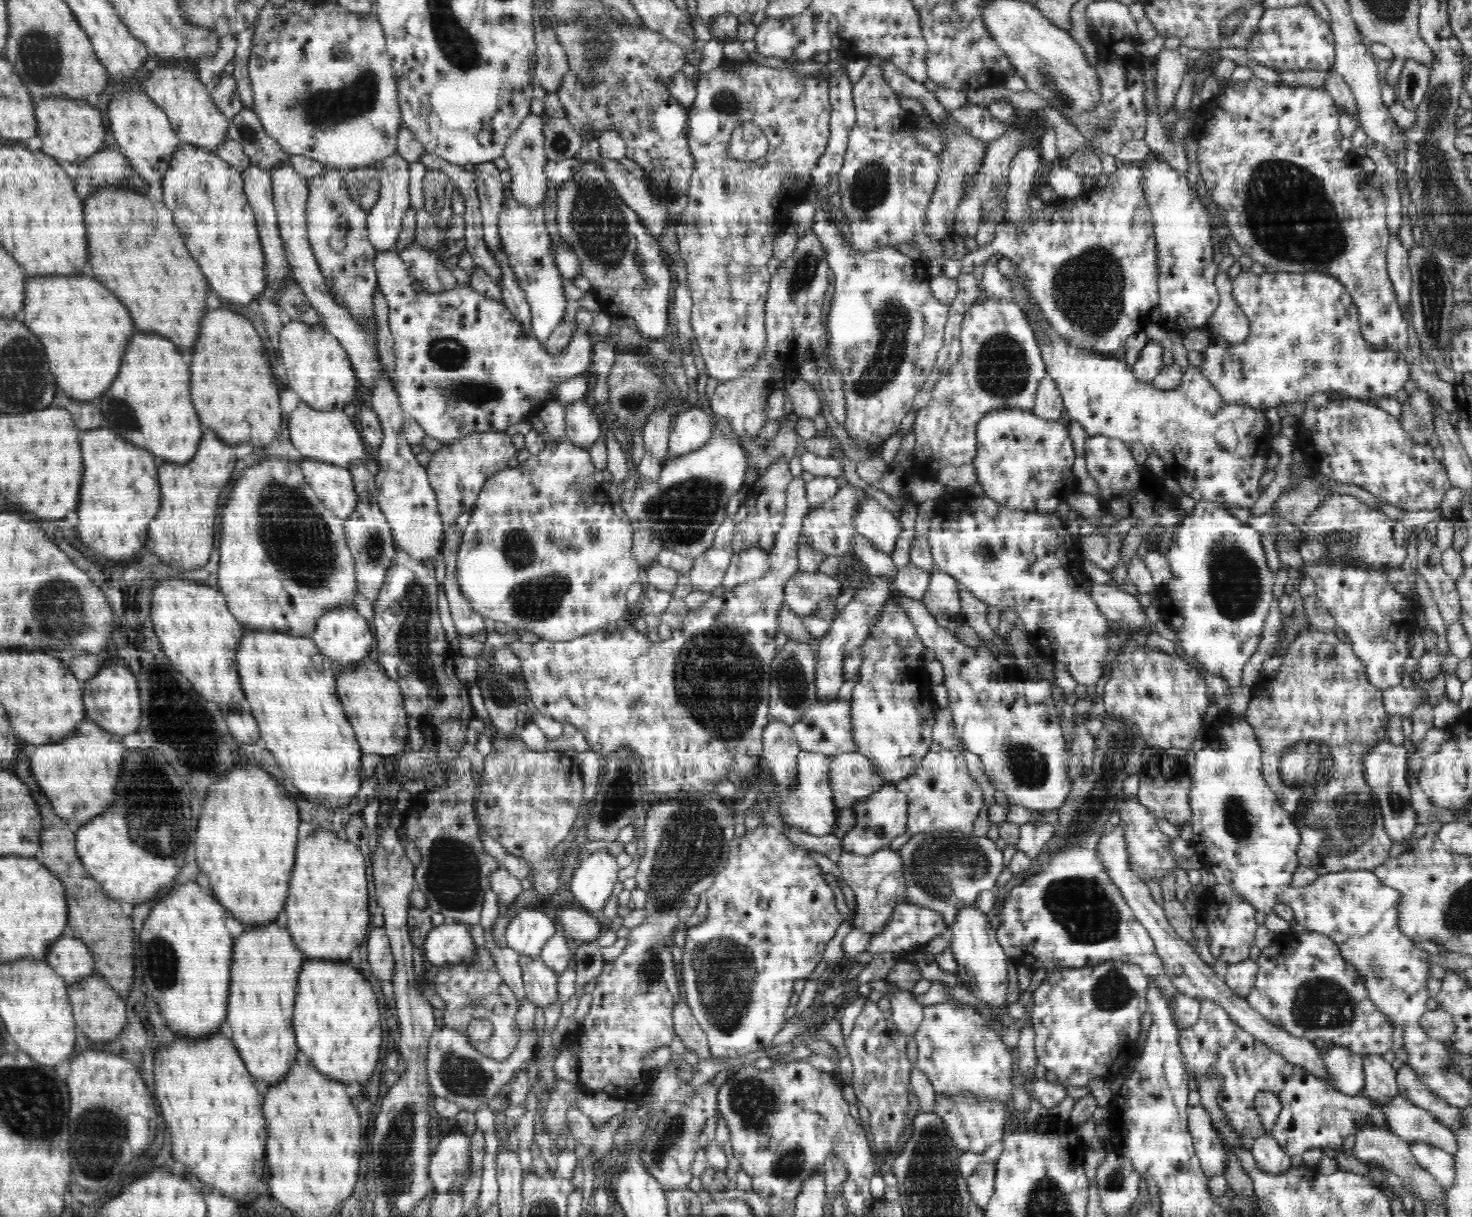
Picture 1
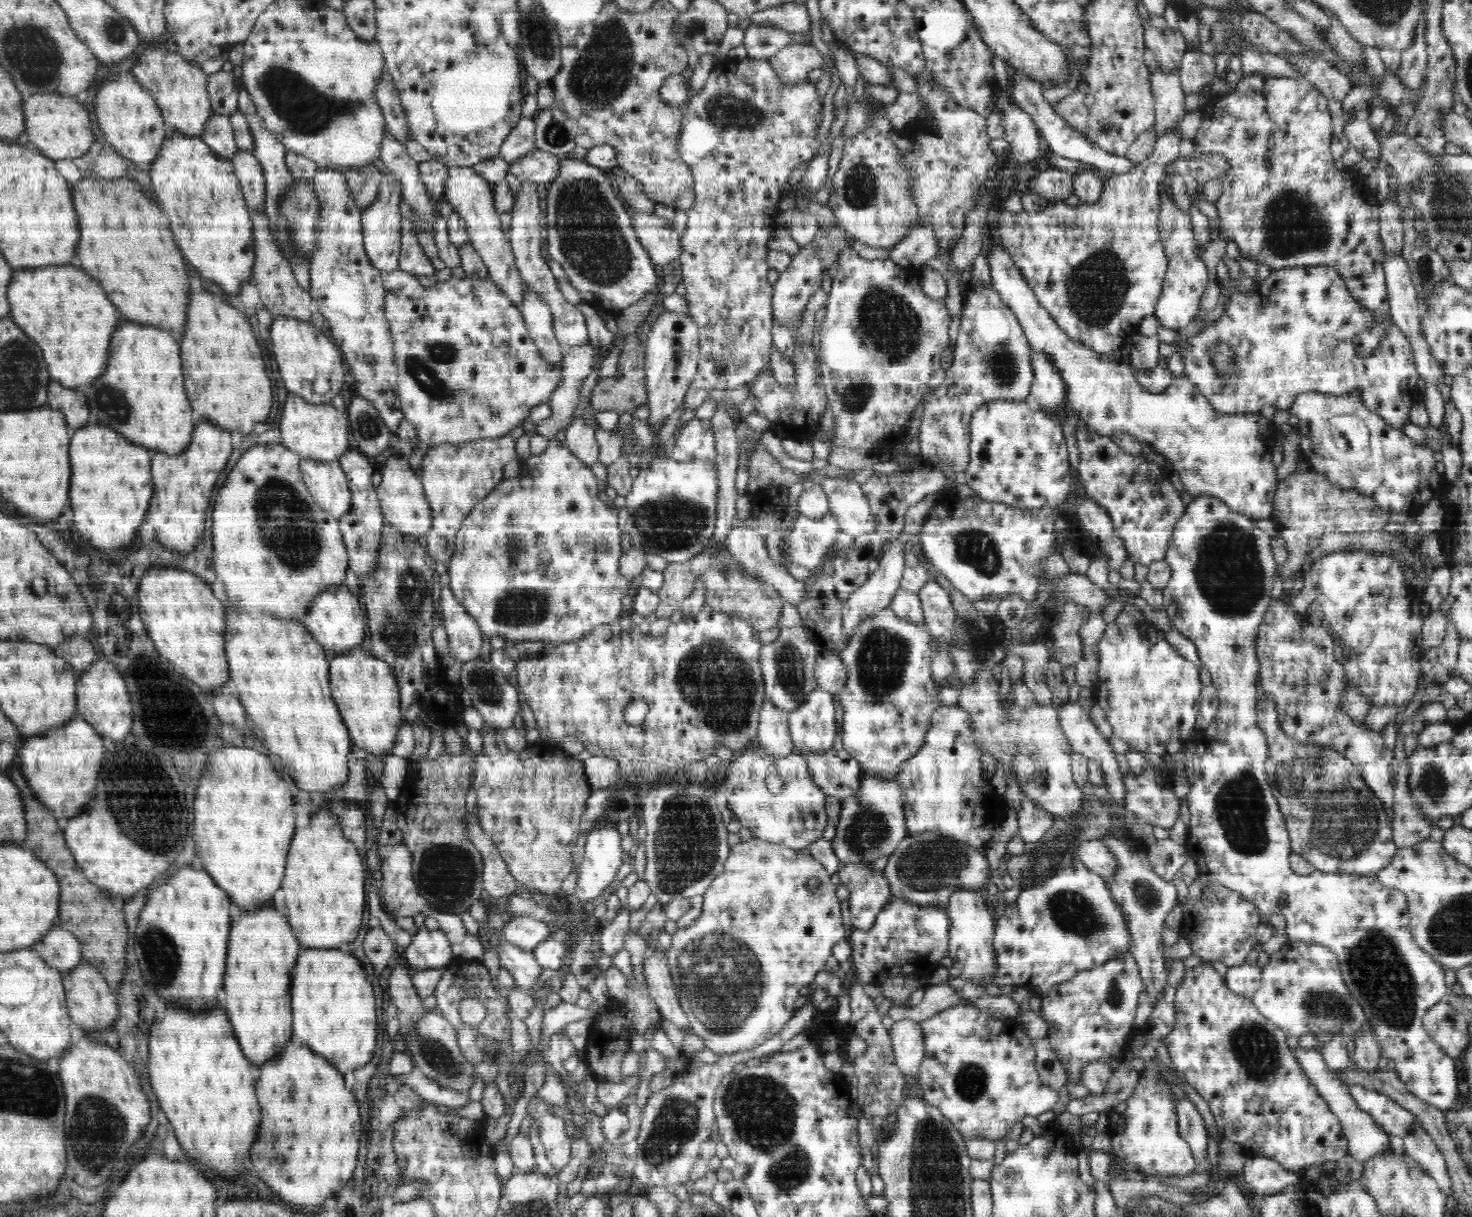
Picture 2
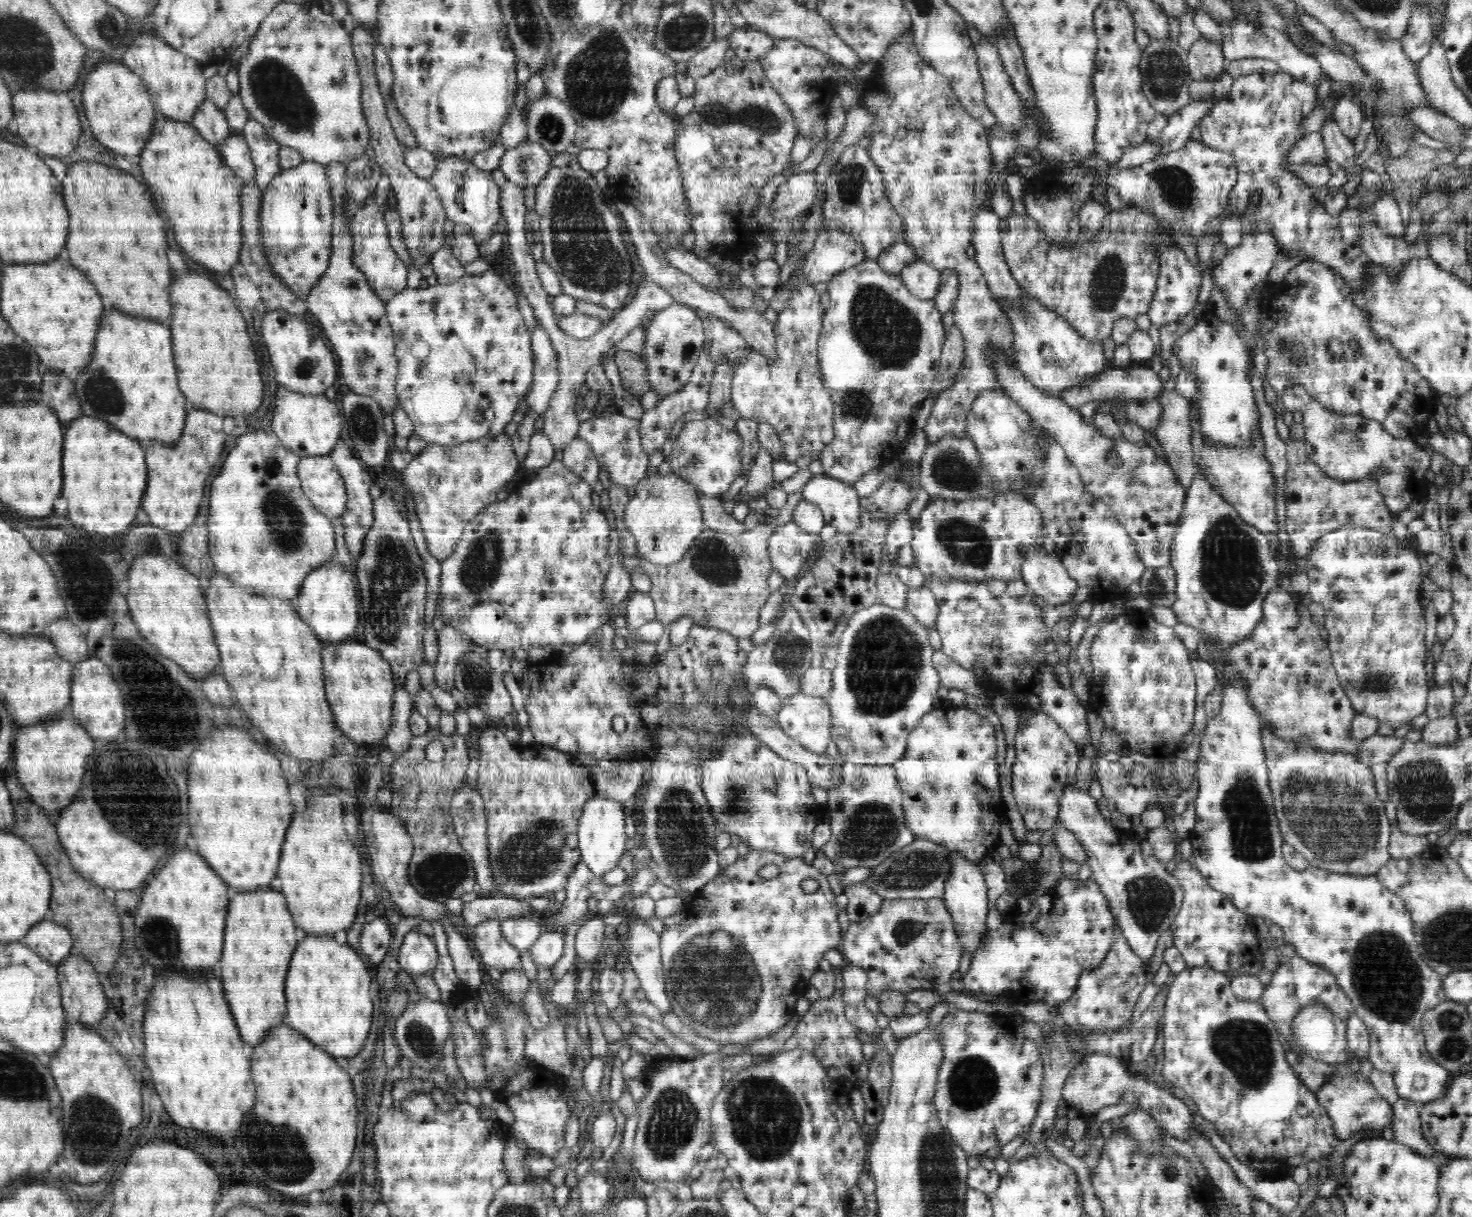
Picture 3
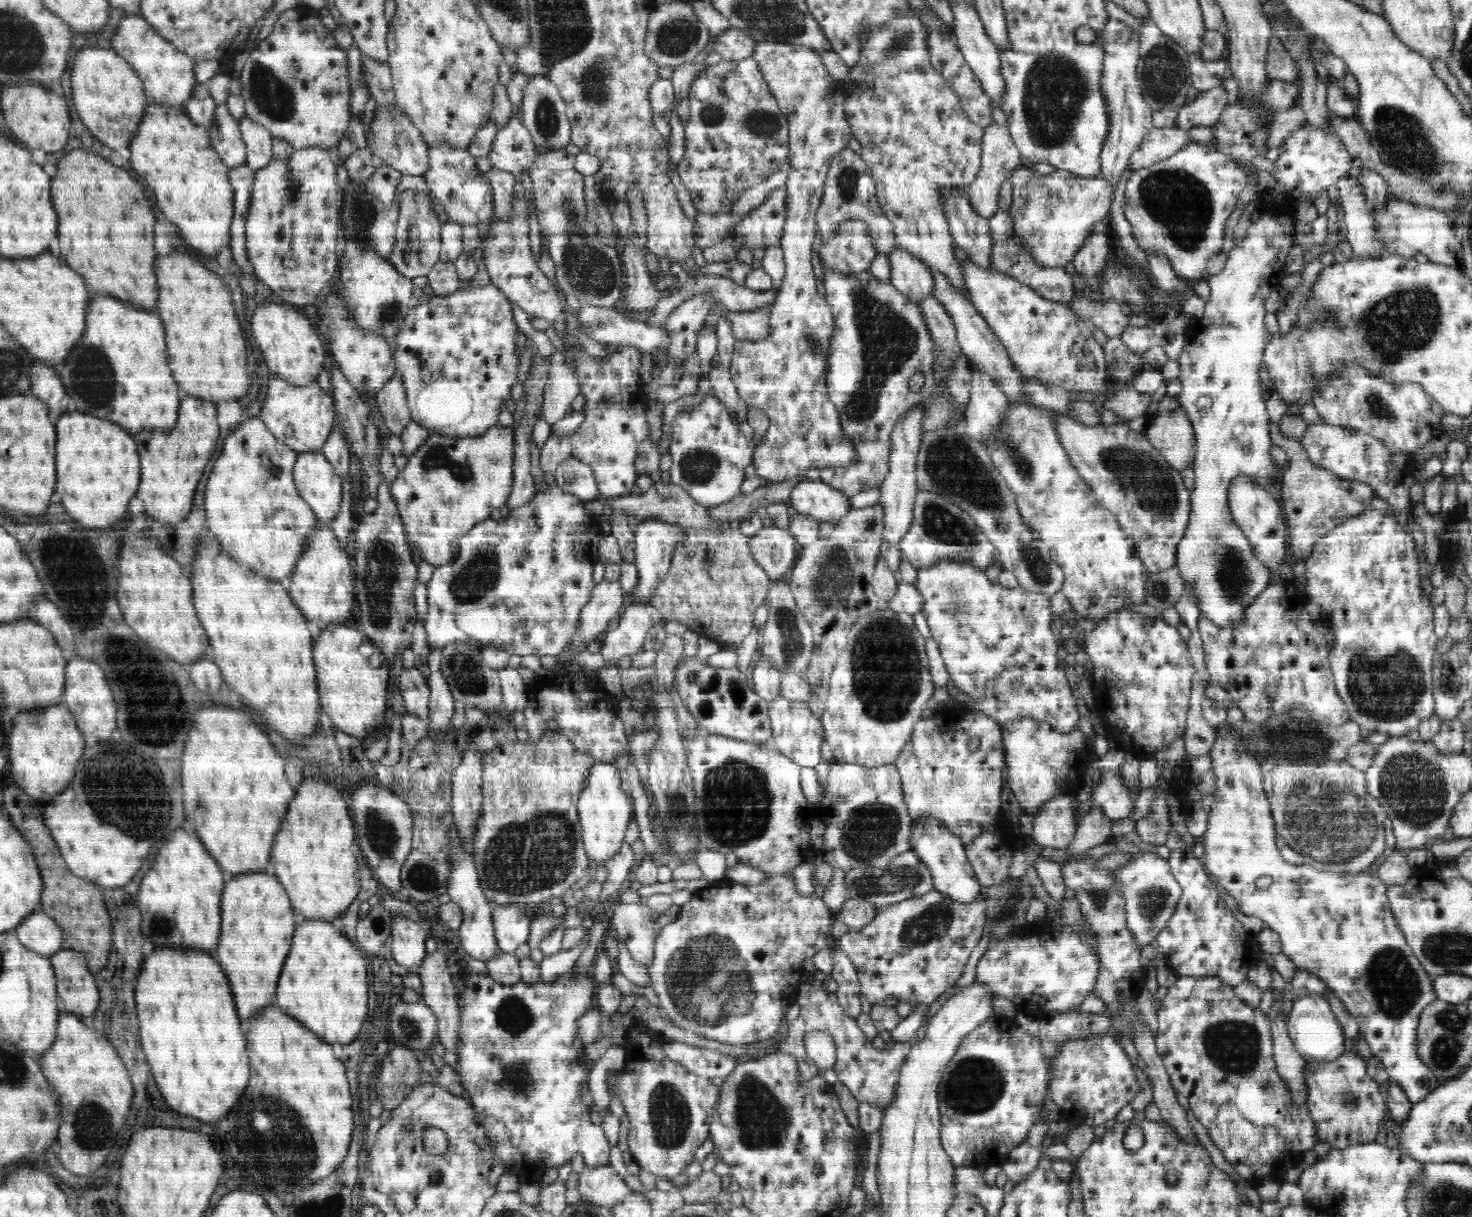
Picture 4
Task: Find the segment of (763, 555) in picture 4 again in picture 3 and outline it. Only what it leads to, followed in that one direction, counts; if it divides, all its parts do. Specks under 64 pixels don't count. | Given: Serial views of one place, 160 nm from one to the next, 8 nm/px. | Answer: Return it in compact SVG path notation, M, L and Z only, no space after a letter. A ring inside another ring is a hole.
M794 520L776 527L768 540L772 568L784 579L798 576L811 563L821 542L820 534L802 531Z

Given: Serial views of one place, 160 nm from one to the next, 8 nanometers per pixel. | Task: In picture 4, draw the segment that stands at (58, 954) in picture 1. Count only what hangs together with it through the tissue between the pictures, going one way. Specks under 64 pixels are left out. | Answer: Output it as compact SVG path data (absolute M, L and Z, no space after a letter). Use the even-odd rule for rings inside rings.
M30 913L15 928L18 941L30 951L50 957L62 950L63 930L46 913Z

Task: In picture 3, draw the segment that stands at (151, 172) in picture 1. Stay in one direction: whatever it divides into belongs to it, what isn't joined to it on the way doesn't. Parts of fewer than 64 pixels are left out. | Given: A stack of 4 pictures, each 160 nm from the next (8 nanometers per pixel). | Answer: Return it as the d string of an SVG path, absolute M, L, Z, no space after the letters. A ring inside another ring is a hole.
M100 62L83 77L81 101L90 130L100 144L122 156L139 156L157 121L151 96L140 76L123 62Z

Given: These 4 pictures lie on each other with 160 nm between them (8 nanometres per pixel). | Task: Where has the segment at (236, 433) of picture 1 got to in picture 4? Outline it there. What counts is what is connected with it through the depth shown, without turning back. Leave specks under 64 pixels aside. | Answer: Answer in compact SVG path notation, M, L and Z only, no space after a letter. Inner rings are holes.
M172 252L168 256L156 258L156 278L158 278L158 314L166 330L168 362L178 386L190 396L208 400L216 404L221 400L236 399L244 396L251 385L251 378L246 369L246 337L242 333L241 323L236 320L235 304L231 292L227 289L220 275L208 270L202 263L186 256Z

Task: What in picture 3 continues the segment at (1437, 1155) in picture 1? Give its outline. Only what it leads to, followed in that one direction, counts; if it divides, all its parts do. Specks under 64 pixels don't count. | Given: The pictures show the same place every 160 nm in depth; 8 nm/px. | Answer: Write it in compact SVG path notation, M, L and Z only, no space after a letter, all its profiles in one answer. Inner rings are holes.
M1399 1097L1392 1104L1393 1117L1391 1120L1391 1128L1394 1131L1394 1141L1411 1147L1413 1151L1424 1157L1430 1158L1436 1152L1433 1146L1428 1144L1426 1138L1422 1134L1420 1120L1420 1105L1411 1100Z

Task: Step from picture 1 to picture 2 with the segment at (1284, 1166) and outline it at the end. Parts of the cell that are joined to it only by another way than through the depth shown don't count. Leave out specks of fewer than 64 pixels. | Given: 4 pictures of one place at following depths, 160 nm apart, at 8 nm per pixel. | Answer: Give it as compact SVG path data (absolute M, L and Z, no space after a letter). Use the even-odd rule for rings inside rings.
M1252 1154L1246 1159L1243 1168L1243 1180L1251 1186L1251 1190L1260 1195L1274 1196L1284 1192L1288 1186L1296 1186L1301 1176L1284 1168L1276 1159L1256 1158Z

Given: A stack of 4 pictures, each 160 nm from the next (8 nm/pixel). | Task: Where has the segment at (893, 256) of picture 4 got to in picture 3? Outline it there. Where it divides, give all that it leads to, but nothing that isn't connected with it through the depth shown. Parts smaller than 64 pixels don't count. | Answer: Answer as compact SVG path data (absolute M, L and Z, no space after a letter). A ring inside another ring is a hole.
M914 261L901 270L899 277L914 296L928 300L933 299L939 289L941 271L932 264Z

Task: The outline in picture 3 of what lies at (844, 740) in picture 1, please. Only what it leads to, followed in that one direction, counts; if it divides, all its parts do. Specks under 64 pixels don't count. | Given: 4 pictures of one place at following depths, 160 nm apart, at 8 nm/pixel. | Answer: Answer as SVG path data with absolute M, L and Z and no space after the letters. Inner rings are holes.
M798 692L782 699L776 721L796 745L825 754L832 740L830 719L825 698Z

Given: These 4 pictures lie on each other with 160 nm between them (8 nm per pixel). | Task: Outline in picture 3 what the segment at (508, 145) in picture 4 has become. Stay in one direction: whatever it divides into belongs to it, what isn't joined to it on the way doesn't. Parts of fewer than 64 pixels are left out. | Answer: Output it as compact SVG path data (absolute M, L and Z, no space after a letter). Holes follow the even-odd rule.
M524 139L514 148L505 149L499 169L508 181L524 188L537 185L548 172L553 156L541 145Z

